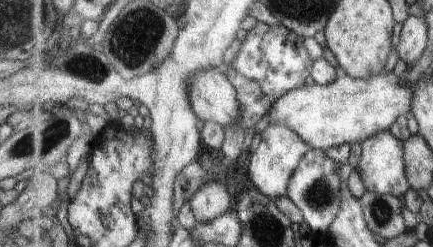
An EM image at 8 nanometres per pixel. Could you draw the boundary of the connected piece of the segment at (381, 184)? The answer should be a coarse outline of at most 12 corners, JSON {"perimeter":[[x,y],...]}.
{"perimeter":[[390,129],[362,144],[357,170],[370,190],[398,197],[413,187],[407,141]]}

